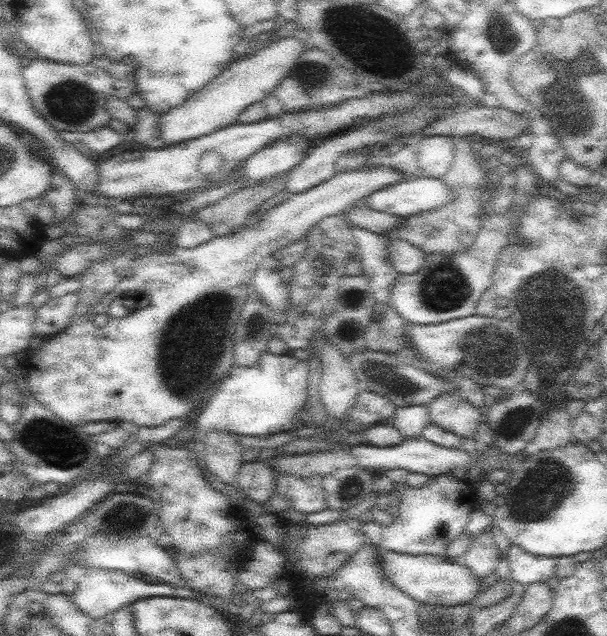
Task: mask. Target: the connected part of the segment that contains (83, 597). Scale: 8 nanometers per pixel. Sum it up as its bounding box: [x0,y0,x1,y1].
[67,568,177,619]

